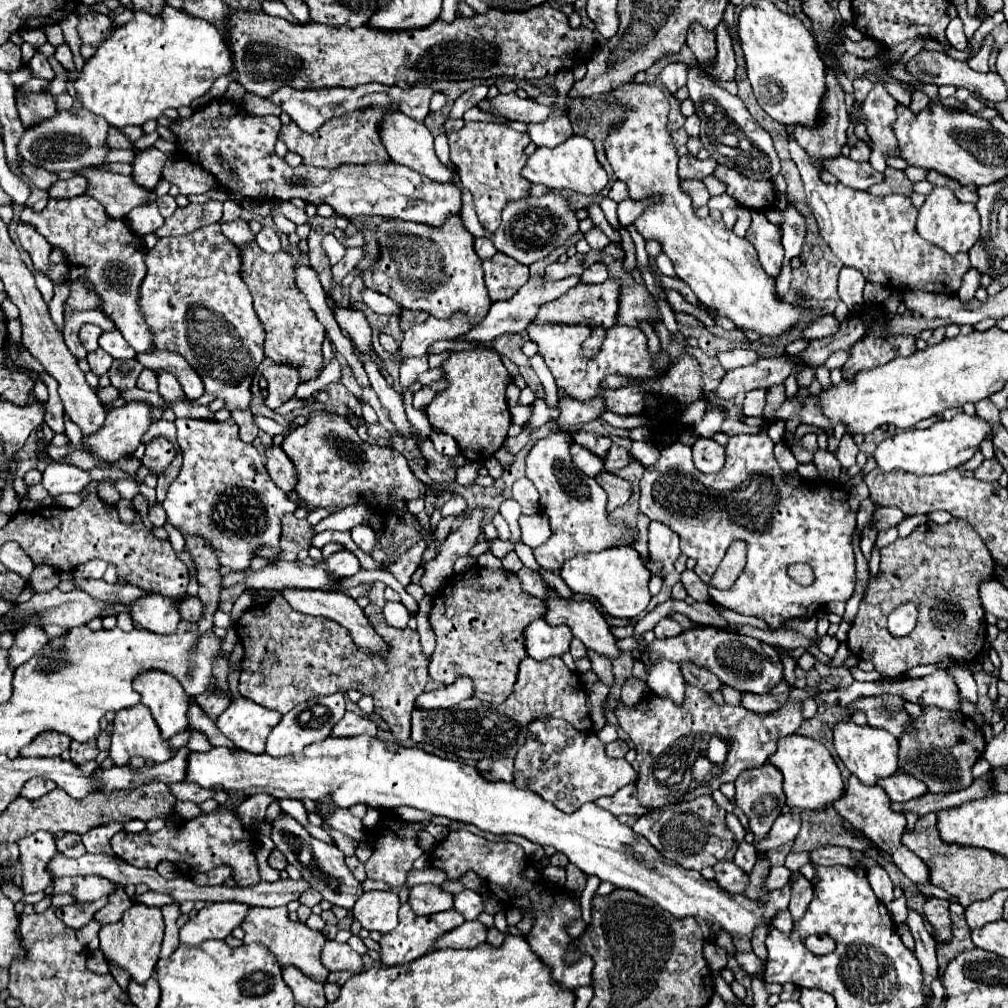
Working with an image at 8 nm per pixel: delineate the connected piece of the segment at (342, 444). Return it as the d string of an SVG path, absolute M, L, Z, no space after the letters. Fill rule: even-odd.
M313 411L303 427L297 427L283 439L281 449L295 463L299 475L295 491L307 507L335 507L341 511L365 503L373 513L389 517L397 501L409 503L423 495L443 495L443 491L433 491L431 485L425 485L411 471L403 453L393 447L379 447L361 441L355 427L337 413Z

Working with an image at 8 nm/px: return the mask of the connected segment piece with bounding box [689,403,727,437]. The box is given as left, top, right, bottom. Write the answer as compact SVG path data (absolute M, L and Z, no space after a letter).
M707 403L707 411L705 411L703 419L697 425L689 427L689 429L693 429L697 437L713 437L715 433L721 433L721 425L725 421L725 415L727 413L725 413L723 407Z

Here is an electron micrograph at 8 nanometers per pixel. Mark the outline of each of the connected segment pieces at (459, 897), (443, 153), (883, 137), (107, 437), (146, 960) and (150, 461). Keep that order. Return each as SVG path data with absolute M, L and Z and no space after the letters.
M465 889L455 895L455 911L459 911L465 921L475 921L477 915L483 911L483 901L477 891Z
M439 133L435 137L435 151L437 151L437 157L445 163L445 165L451 165L451 159L449 159L449 143L447 143L447 135L445 133Z
M875 83L869 91L867 99L861 103L861 111L865 115L867 133L873 141L873 153L869 163L877 171L885 171L885 163L889 157L899 157L899 143L895 141L895 99L885 91L881 83Z
M131 401L123 407L109 409L105 425L91 437L83 437L83 445L105 461L115 461L123 455L133 455L149 427L151 403Z
M133 905L117 923L111 925L103 925L99 931L99 949L103 951L105 959L109 963L113 963L119 969L125 969L133 981L145 983L153 971L155 965L159 961L159 949L161 949L161 941L163 941L163 915L161 909L157 907L147 907L147 905Z
M157 437L153 439L149 445L147 445L147 451L141 459L141 463L153 473L153 475L159 475L163 473L163 469L167 469L171 465L175 457L175 449L173 445L165 439L165 437Z

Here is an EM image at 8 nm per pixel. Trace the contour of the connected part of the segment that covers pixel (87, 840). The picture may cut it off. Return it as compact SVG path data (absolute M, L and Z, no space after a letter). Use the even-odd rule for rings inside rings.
M107 823L107 825L99 825L99 827L91 829L91 831L87 831L83 835L83 845L85 845L87 853L107 853L107 855L113 855L109 841L121 829L123 829L121 823Z

